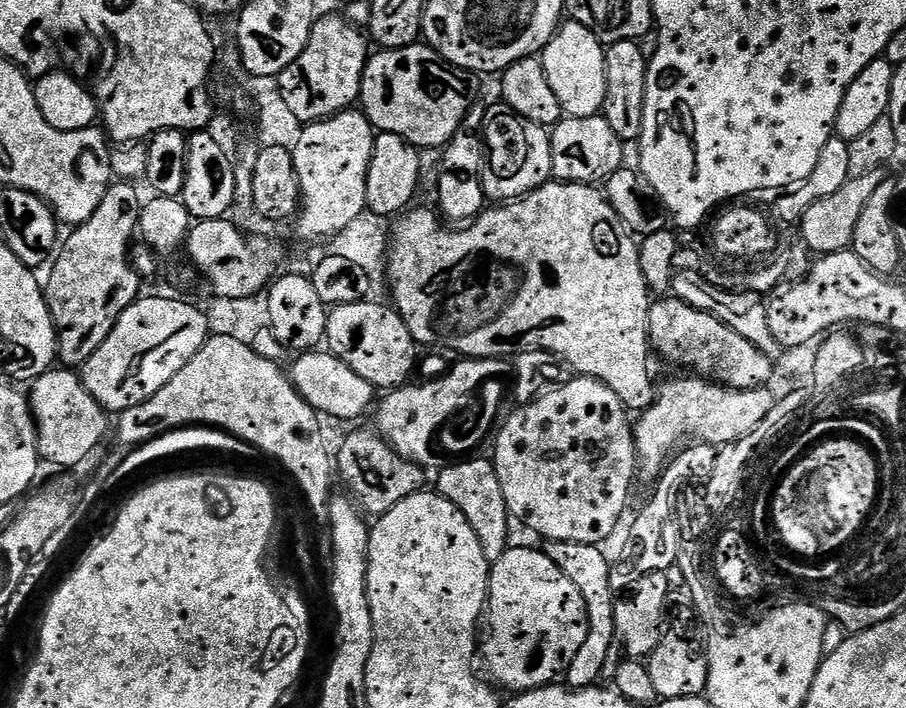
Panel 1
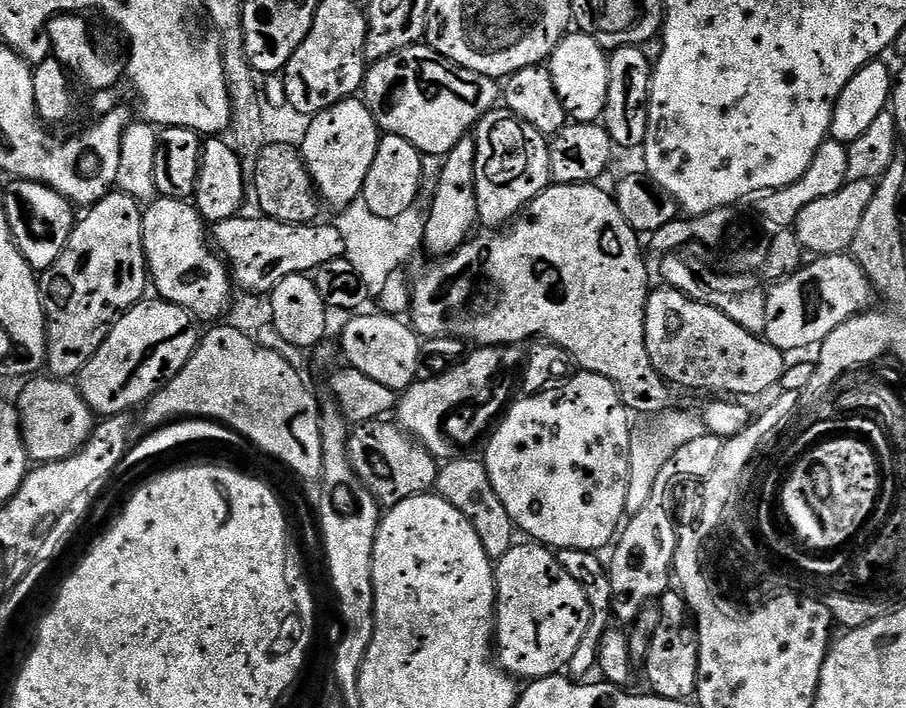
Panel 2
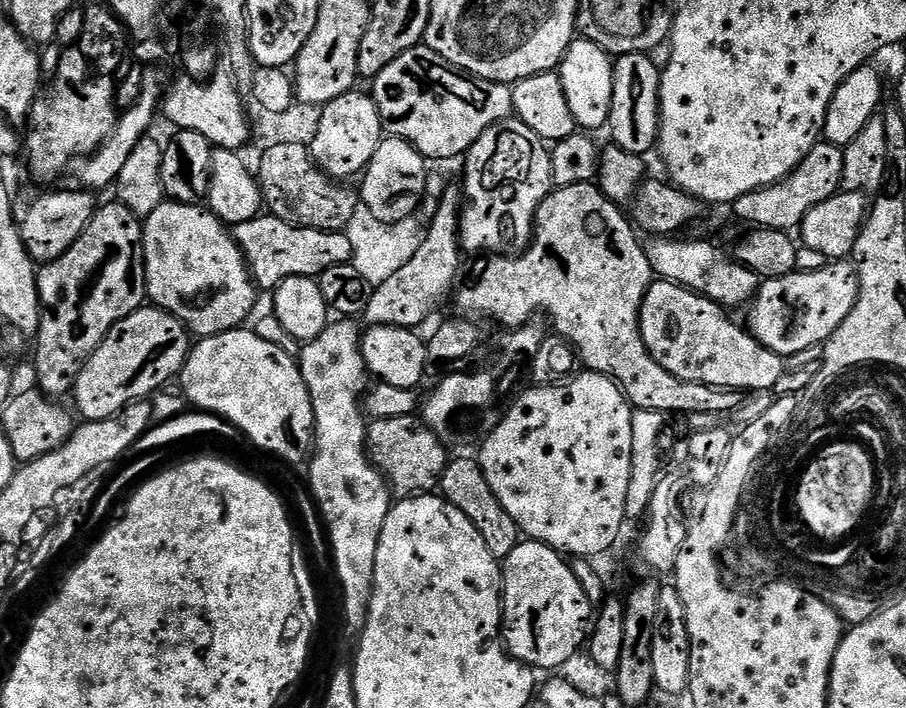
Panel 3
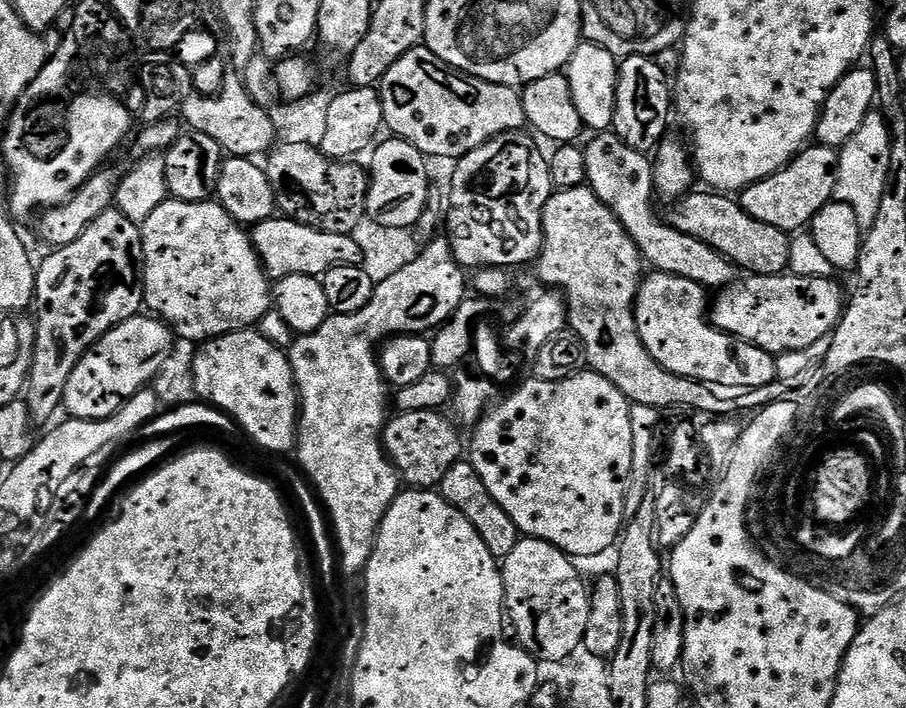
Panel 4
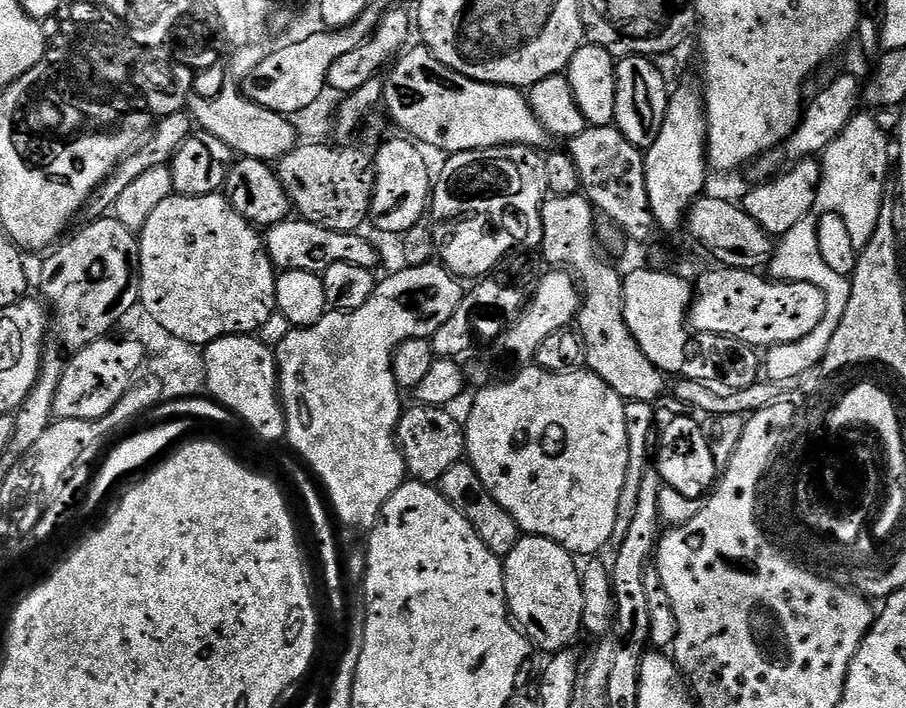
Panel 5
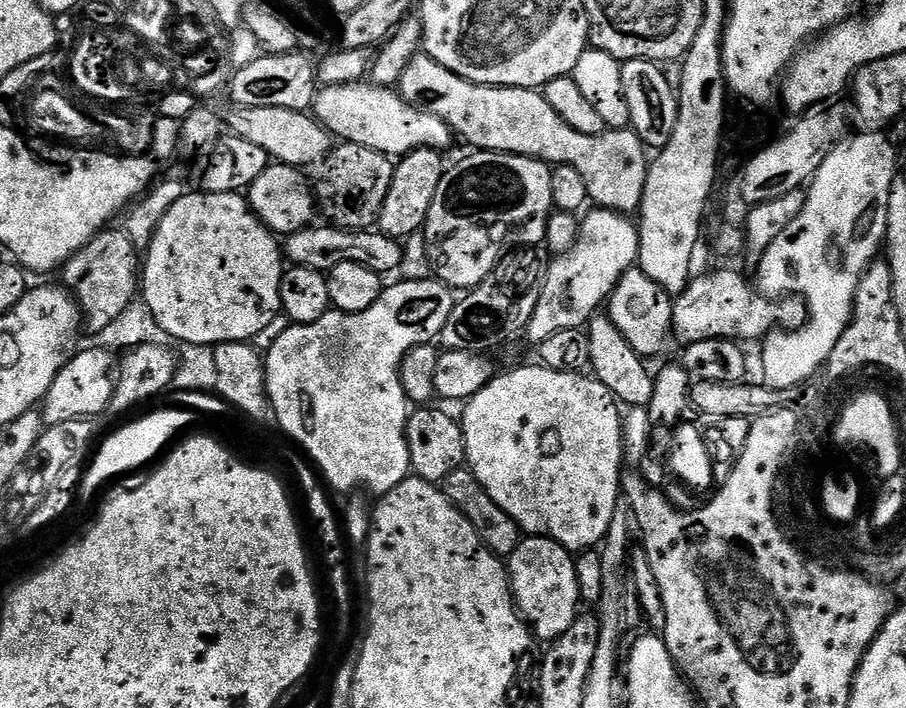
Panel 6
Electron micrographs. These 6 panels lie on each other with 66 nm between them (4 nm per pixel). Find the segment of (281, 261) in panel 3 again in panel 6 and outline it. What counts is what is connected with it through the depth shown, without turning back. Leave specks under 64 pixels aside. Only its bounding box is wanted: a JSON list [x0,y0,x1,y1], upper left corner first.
[286,226,404,274]

